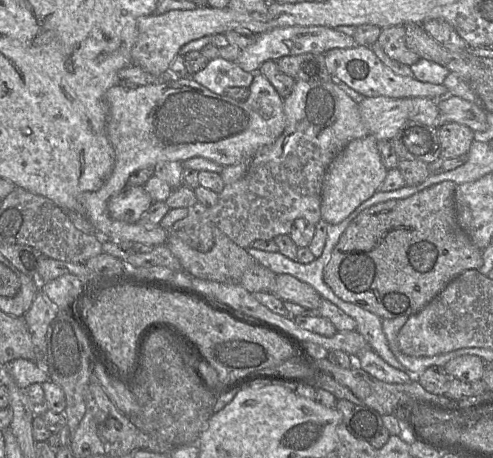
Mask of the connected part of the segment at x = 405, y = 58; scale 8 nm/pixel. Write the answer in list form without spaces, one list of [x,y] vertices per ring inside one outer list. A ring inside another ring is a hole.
[[[391,26],[381,29],[377,43],[393,60],[411,66],[420,60],[420,56],[406,46],[404,26]]]

